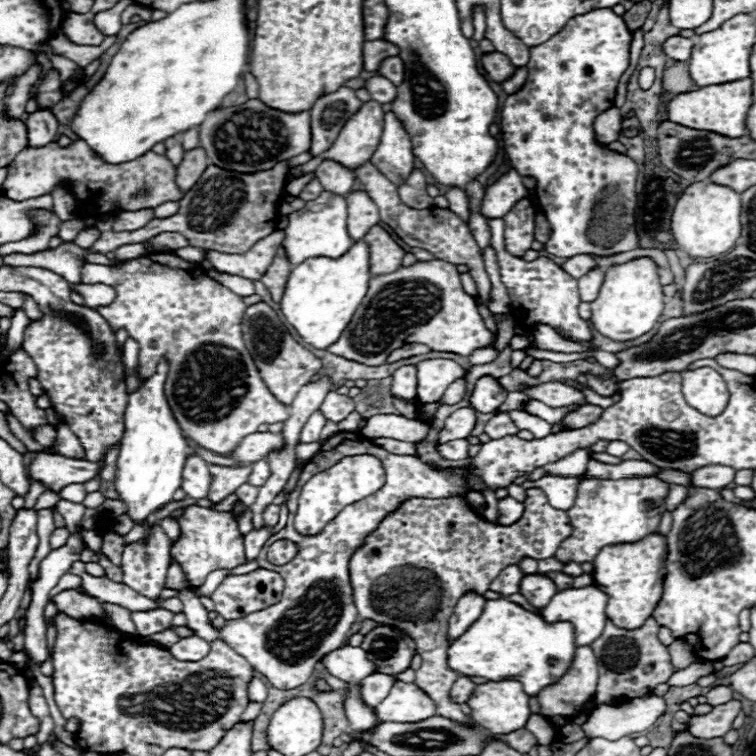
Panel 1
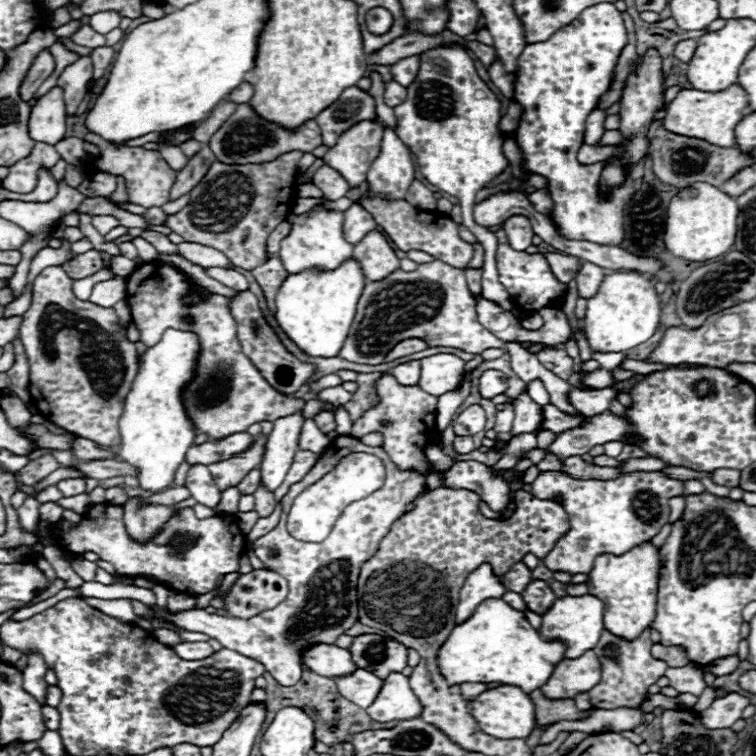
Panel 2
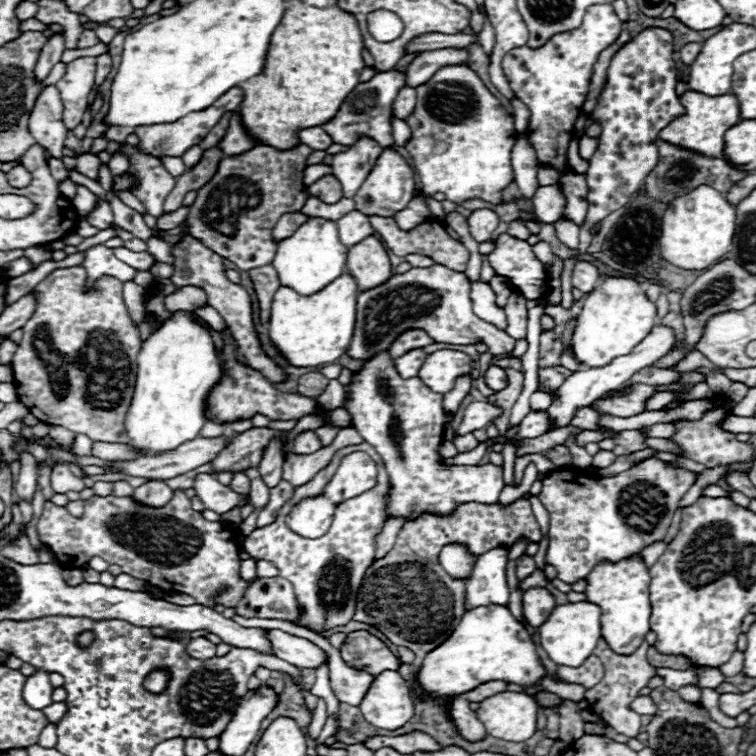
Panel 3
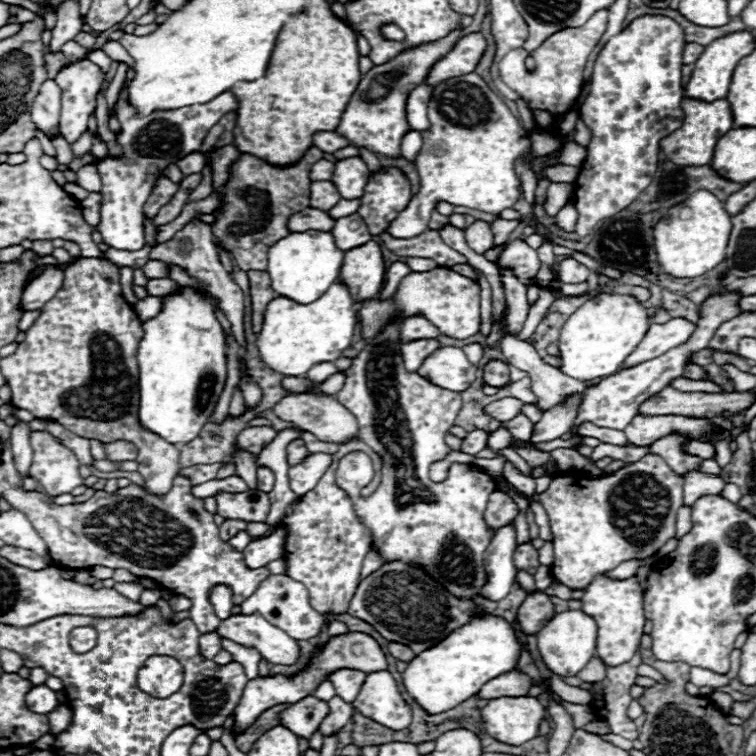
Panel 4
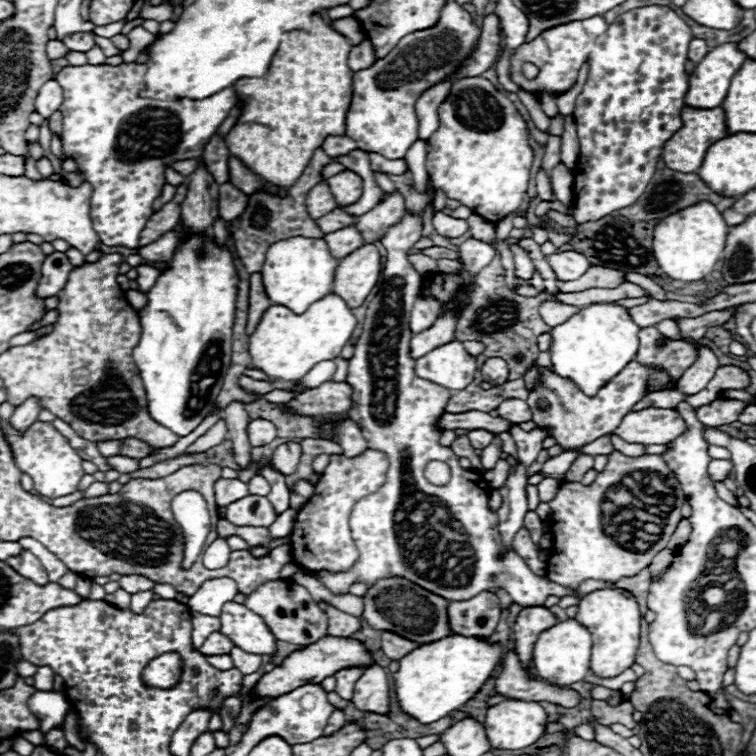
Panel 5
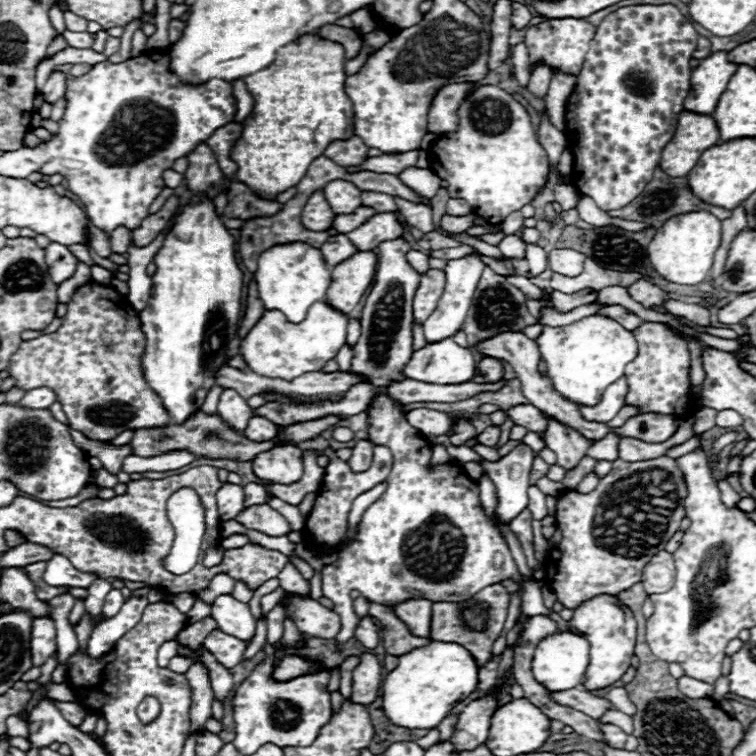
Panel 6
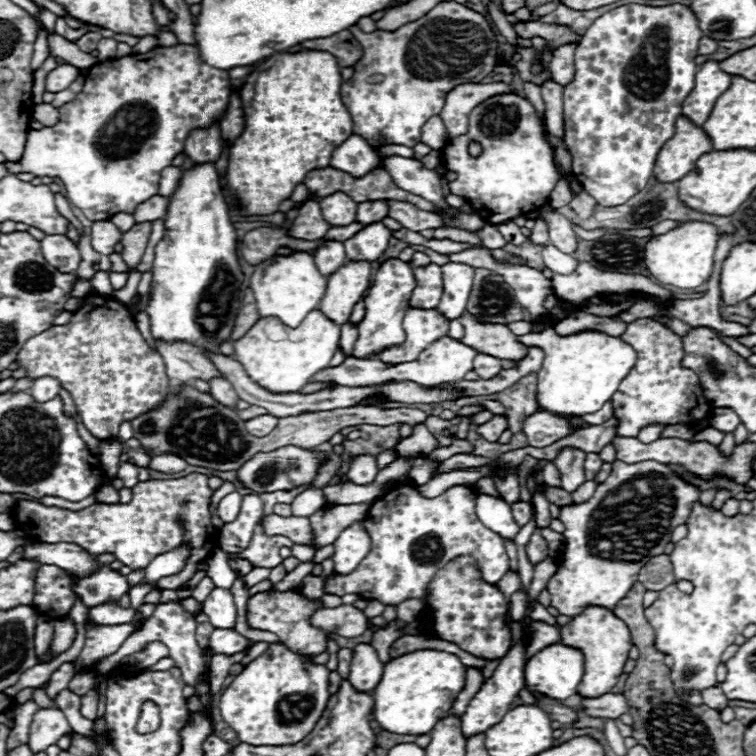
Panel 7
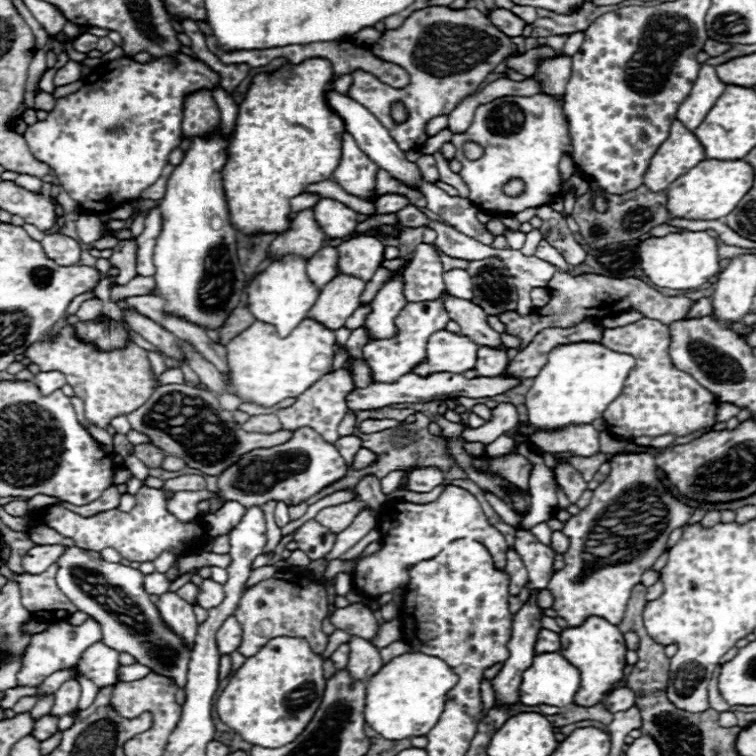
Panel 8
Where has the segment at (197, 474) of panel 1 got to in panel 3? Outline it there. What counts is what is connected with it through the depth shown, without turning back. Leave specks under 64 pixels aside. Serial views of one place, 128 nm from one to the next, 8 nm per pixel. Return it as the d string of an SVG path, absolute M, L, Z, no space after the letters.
M198 474L194 478L194 486L196 496L202 500L202 504L208 510L214 510L218 514L228 512L234 506L244 506L246 502L250 502L248 498L240 498L240 494L232 492L228 486L220 484L212 474Z

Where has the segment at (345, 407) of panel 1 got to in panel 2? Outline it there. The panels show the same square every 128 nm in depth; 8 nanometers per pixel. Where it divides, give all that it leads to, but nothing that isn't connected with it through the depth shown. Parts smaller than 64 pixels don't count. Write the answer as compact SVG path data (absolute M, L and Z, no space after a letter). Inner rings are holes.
M316 398L308 400L306 406L304 406L304 418L312 418L312 416L316 416L322 410L332 410L332 406L326 404L326 402L322 402L322 400L316 400ZM338 406L336 410L334 410L334 414L336 414L336 432L338 434L350 434L350 428L352 428L352 420L350 420L350 414L348 414L348 410L344 408L344 406Z

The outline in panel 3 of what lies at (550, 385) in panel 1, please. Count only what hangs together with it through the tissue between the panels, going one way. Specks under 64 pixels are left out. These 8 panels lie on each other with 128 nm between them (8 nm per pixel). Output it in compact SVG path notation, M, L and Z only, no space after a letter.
M634 384L632 390L626 396L614 396L614 398L598 398L590 404L598 414L612 414L612 416L634 416L644 412L644 400L652 396L656 390L646 384Z

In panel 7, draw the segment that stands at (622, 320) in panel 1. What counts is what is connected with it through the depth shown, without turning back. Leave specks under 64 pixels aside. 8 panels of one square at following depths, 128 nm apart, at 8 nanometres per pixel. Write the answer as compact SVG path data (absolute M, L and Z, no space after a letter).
M546 326L540 332L517 336L526 346L544 350L544 362L538 372L538 406L552 414L584 416L598 412L604 402L612 398L618 384L626 378L636 364L636 350L620 336L610 336L600 330L584 330L570 336L556 334L554 326Z

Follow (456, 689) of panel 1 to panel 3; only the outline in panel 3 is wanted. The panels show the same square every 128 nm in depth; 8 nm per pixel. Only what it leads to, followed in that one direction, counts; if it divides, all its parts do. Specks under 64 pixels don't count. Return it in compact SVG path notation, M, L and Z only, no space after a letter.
M486 682L486 684L476 686L468 694L464 694L464 698L468 702L482 702L484 698L488 698L492 694L498 694L498 692L504 692L504 690L506 690L506 682Z

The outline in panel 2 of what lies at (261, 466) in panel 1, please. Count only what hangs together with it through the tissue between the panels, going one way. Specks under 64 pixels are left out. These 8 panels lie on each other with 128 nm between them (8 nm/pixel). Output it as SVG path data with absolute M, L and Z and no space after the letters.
M252 470L252 474L248 474L248 478L244 478L244 482L240 482L238 490L240 494L252 494L256 492L256 488L260 486L260 470Z

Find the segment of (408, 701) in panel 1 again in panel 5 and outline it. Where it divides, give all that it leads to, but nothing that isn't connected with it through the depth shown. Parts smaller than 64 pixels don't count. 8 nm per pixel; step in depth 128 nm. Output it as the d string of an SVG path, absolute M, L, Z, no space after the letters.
M374 664L364 670L354 686L352 704L362 712L388 714L390 712L390 686L388 674L382 666Z

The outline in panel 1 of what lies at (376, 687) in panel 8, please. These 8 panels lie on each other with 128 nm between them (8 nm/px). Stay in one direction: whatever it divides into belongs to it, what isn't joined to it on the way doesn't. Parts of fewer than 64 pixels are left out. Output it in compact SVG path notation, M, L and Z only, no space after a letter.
M506 598L498 600L488 600L480 618L448 648L448 666L456 670L458 674L468 674L468 676L482 676L486 680L504 680L512 678L522 682L524 692L528 696L538 696L546 686L554 684L564 676L574 660L576 652L576 638L574 638L574 626L572 622L546 622L542 614L538 612L528 612L516 602L510 602Z

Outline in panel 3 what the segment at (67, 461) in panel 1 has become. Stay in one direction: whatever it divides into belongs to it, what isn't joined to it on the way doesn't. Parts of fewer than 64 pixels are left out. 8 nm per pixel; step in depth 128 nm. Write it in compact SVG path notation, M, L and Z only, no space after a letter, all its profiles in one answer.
M218 436L218 438L194 438L192 442L186 442L184 446L176 448L168 454L158 456L140 456L136 460L126 462L112 462L112 466L120 468L122 474L128 476L142 476L142 478L174 478L180 474L186 474L206 462L212 462L224 448L228 448L232 442L230 436Z

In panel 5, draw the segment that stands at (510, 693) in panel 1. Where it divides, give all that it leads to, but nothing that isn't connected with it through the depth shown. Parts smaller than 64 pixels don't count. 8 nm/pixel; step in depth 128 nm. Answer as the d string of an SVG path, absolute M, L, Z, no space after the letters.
M504 700L488 708L484 724L494 748L520 750L544 734L546 712L538 702Z

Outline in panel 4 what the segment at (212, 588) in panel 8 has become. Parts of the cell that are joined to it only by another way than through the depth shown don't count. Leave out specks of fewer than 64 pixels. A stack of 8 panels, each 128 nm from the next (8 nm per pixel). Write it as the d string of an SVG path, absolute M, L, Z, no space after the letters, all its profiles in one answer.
M258 614L230 616L220 622L216 632L238 644L256 648L262 658L272 664L296 664L302 654L298 640L288 636L284 630L272 626Z

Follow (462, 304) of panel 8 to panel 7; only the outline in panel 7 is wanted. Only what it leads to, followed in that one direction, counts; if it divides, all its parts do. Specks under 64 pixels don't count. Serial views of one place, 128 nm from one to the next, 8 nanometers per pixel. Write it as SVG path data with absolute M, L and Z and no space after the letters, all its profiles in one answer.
M464 314L460 322L464 326L462 342L480 354L492 354L496 358L512 360L514 364L518 364L524 358L524 354L528 354L528 346L520 344L516 340L516 334L512 334L510 328L504 324L482 324L470 314Z

